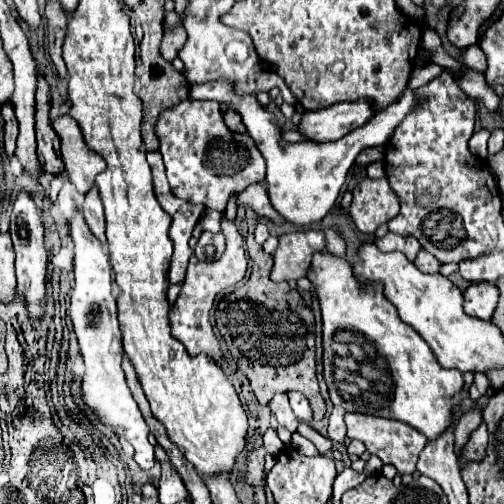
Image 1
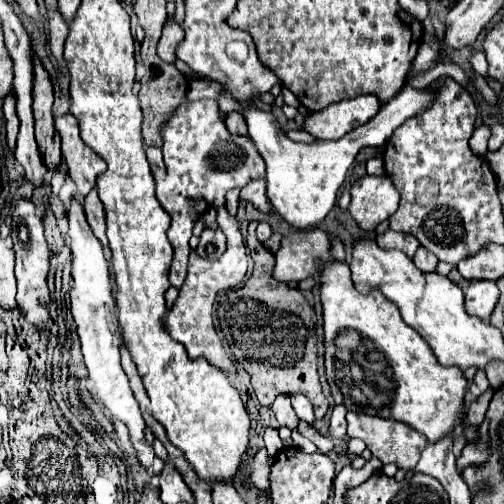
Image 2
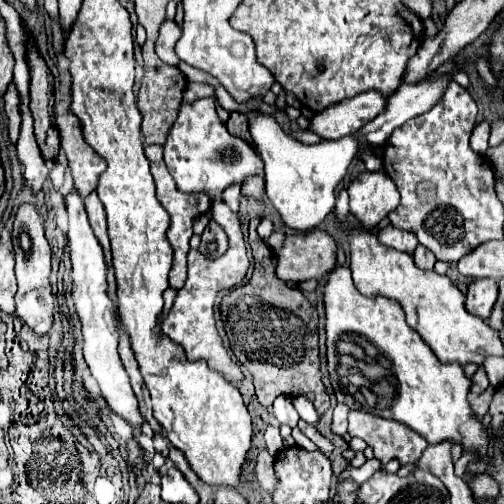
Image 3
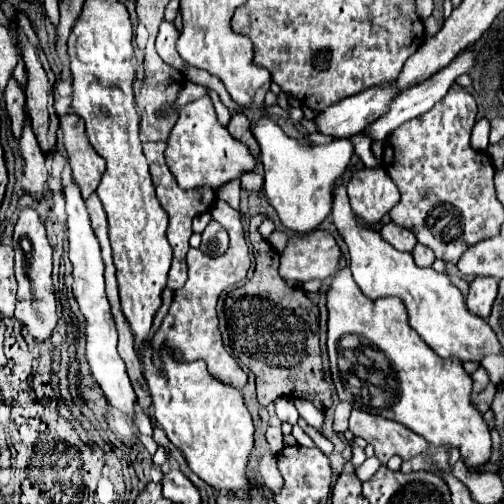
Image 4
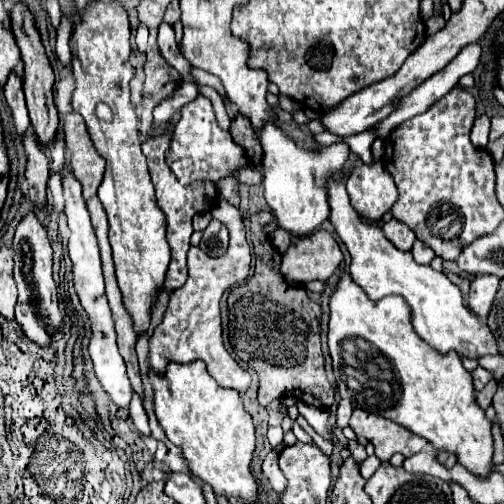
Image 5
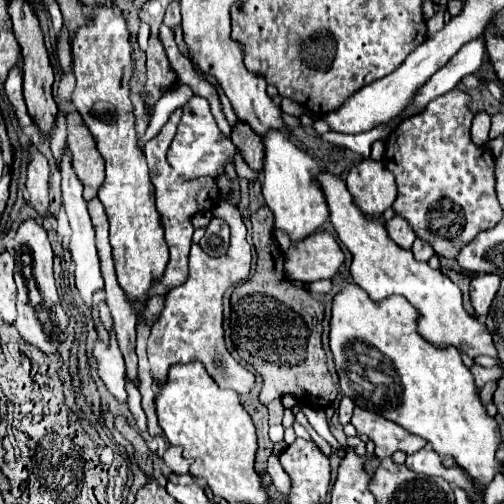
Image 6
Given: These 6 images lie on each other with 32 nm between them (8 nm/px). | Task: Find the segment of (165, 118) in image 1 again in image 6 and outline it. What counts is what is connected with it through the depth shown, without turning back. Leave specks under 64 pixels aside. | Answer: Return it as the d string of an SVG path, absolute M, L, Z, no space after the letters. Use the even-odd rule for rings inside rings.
M192 96L188 104L184 106L182 120L178 124L178 132L170 144L168 150L168 162L178 172L182 180L192 180L200 176L212 176L218 178L220 170L226 166L226 158L234 158L238 148L232 144L230 138L224 138L216 126L216 120L210 112L208 100L202 96Z

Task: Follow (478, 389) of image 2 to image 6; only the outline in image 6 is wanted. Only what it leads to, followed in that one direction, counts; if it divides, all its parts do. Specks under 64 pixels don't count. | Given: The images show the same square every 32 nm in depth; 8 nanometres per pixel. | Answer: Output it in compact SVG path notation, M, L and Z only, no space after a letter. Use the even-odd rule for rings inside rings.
M474 364L474 366L470 368L470 372L474 374L474 382L476 382L478 388L482 388L486 382L498 380L498 378L502 376L502 368L500 368L500 366L494 366L494 368L482 368L482 366Z

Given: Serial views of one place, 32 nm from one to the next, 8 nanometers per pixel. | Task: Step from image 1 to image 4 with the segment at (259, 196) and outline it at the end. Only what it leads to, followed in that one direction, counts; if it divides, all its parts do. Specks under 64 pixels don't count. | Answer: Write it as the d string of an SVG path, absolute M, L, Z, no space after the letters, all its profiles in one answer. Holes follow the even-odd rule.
M244 172L240 176L242 188L250 190L250 192L258 192L262 188L262 174L260 172Z

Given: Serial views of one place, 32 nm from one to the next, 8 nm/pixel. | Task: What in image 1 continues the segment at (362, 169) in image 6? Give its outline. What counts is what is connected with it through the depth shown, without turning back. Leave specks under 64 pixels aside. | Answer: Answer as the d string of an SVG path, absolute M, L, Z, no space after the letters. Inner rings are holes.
M364 178L352 190L352 204L348 208L360 232L376 232L376 228L398 214L398 196L392 192L388 178Z

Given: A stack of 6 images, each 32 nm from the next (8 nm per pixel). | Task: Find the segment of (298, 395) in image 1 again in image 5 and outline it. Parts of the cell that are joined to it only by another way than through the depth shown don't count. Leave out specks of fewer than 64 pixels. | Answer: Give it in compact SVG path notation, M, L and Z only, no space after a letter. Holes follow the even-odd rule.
M302 400L296 402L296 408L298 408L298 412L308 420L308 424L310 424L322 438L328 438L328 440L332 442L332 436L330 436L330 432L328 432L328 412L326 412L326 410L320 410L320 408L316 408L316 406L310 406L310 404L302 402Z

